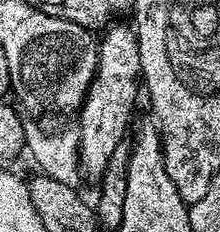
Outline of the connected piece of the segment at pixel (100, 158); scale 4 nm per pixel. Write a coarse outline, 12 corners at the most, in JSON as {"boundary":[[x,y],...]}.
{"boundary":[[132,24],[100,34],[77,160],[100,182],[141,81]]}

